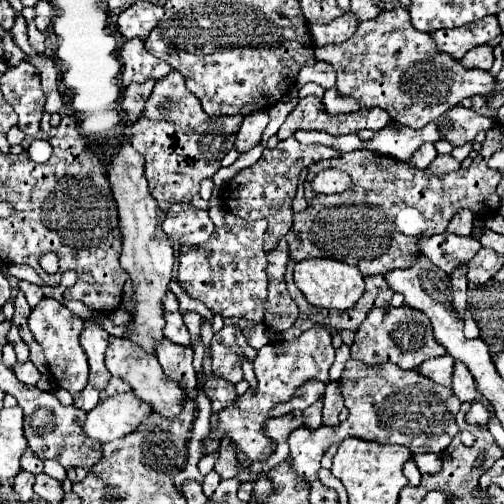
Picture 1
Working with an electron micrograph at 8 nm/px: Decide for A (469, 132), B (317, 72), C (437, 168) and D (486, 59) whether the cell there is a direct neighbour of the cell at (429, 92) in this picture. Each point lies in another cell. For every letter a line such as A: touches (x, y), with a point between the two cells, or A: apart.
A: touches (447, 111)
B: touches (331, 67)
C: apart
D: touches (472, 68)

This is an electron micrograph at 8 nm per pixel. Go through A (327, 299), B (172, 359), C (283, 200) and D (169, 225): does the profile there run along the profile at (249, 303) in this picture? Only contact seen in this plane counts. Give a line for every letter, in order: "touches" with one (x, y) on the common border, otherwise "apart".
A: apart
B: apart
C: touches (253, 220)
D: touches (203, 242)

